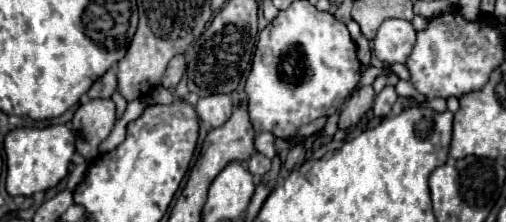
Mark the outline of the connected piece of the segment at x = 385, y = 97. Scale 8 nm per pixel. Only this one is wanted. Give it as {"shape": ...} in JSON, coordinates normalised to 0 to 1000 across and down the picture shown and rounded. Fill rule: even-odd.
{"shape":[[[759,387],[755,414],[747,414],[739,441],[739,477],[735,477],[739,523],[767,523],[783,441],[787,441],[787,423],[783,423],[779,387]]]}

